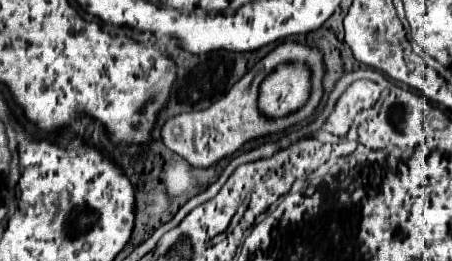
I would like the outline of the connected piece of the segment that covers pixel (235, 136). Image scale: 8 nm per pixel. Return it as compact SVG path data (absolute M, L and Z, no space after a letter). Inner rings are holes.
M293 39L289 41L283 41L281 45L277 45L273 51L269 51L251 71L247 71L247 75L237 81L229 93L225 97L221 97L219 101L215 101L209 109L205 111L191 111L191 113L183 113L183 115L177 115L173 119L169 119L165 125L163 125L163 143L175 151L177 155L181 155L191 167L211 167L215 165L217 161L221 161L223 157L227 155L233 155L237 153L245 143L253 141L253 139L259 139L259 137L267 137L267 135L279 135L283 131L287 131L289 127L305 121L307 117L311 117L321 101L323 95L315 95L311 93L311 99L309 99L309 105L305 105L301 111L289 115L289 117L283 117L283 119L265 119L259 115L257 111L257 89L259 89L259 83L263 81L263 77L273 71L277 65L281 63L287 63L287 61L297 61L297 59L305 59L307 65L311 67L313 75L317 77L325 77L325 63L323 63L323 53L317 49L317 47L309 47L309 45L301 45ZM179 127L181 133L175 135L173 129Z

